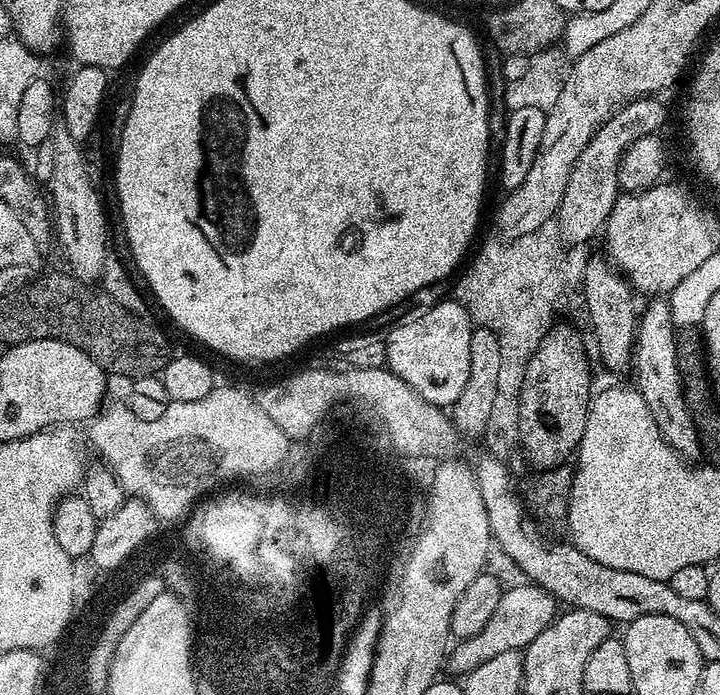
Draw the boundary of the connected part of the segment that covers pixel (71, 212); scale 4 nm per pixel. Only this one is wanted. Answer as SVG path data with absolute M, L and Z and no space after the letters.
M62 122L53 127L50 137L54 142L54 167L48 183L50 202L54 213L57 239L62 242L67 267L71 275L84 283L97 283L108 257L108 226L106 212L97 192L96 183L88 174L83 147Z

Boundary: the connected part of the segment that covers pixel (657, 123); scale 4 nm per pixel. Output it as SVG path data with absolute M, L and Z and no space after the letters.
M651 96L628 101L599 127L578 156L556 215L560 220L559 235L565 245L584 246L580 244L586 243L596 231L599 233L605 227L615 200L620 195L617 172L622 154L638 137L659 133L666 122L668 112L659 100L659 97Z

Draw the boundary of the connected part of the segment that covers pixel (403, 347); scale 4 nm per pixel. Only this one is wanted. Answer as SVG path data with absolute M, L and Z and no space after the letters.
M455 298L444 300L421 314L417 320L408 320L388 332L386 339L386 367L398 374L426 402L447 409L456 403L458 394L466 390L470 378L470 338L474 321L463 304Z

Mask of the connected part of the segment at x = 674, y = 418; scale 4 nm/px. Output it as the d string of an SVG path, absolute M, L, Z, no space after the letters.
M652 298L647 301L648 305L643 305L642 311L638 316L636 335L634 337L634 373L636 381L634 387L637 392L642 394L642 402L646 402L646 407L650 410L650 415L654 417L654 426L658 426L658 434L681 457L701 455L700 443L696 440L696 431L692 421L692 413L689 411L684 401L684 391L680 381L679 358L676 356L676 337L678 335L677 325L672 325L672 308L667 304L667 299Z

